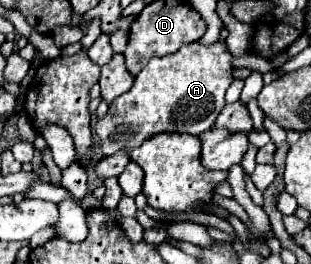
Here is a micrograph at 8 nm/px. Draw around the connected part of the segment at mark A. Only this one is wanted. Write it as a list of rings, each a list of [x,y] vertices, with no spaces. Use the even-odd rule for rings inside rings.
[[[222,40],[216,42],[216,48],[200,48],[198,42],[192,42],[174,54],[152,58],[136,76],[134,86],[114,98],[108,114],[98,118],[96,134],[102,154],[110,156],[118,150],[138,148],[144,140],[162,132],[202,134],[210,130],[226,104],[224,94],[234,80],[230,60],[232,54]]]

